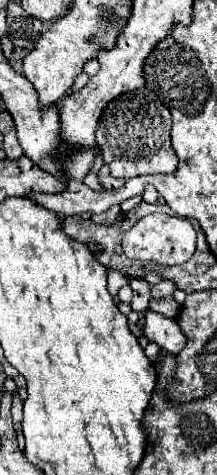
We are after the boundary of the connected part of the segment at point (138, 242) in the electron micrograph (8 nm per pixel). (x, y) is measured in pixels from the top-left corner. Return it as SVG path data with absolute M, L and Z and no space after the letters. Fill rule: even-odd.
M151 213L137 221L137 225L125 233L123 237L123 253L129 259L141 259L141 261L153 261L159 265L181 265L189 261L189 257L195 253L195 229L187 219L171 217L167 213Z

